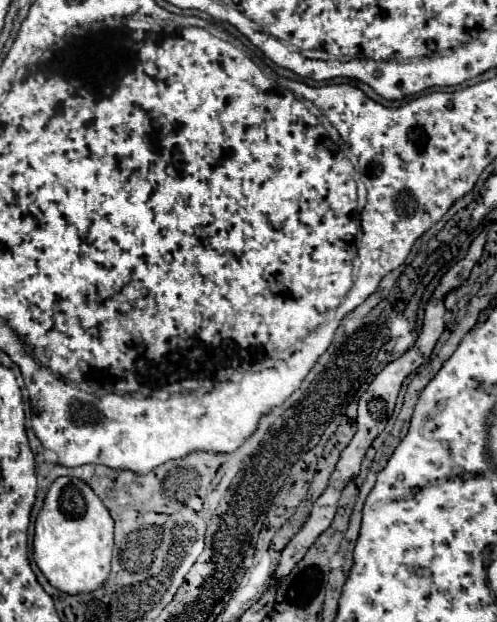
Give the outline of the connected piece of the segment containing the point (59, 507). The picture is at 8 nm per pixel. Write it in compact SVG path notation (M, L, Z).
M57 478L35 520L33 560L45 578L65 594L97 590L109 576L113 552L113 518L101 498L79 478Z

